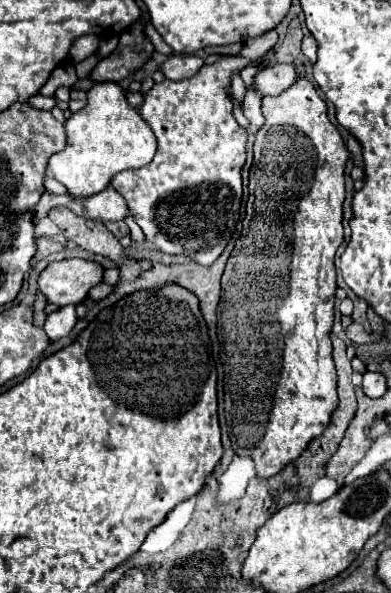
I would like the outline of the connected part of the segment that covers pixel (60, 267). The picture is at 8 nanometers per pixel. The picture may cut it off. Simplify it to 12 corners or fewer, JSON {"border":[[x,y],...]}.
{"border":[[92,259],[50,263],[38,289],[60,307],[78,305],[102,281]]}

